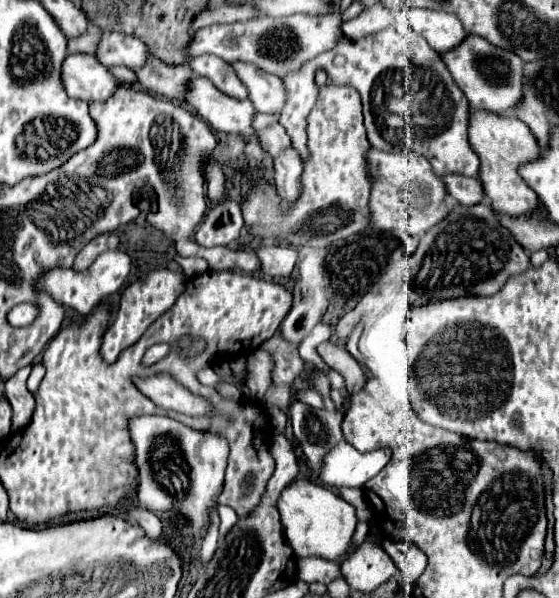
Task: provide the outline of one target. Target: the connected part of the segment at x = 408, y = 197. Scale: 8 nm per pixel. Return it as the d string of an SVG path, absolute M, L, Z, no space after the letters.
M370 148L370 174L374 188L370 196L372 226L378 230L400 230L408 236L422 236L448 216L446 210L446 184L434 174L428 160L414 156L412 152L374 152Z

